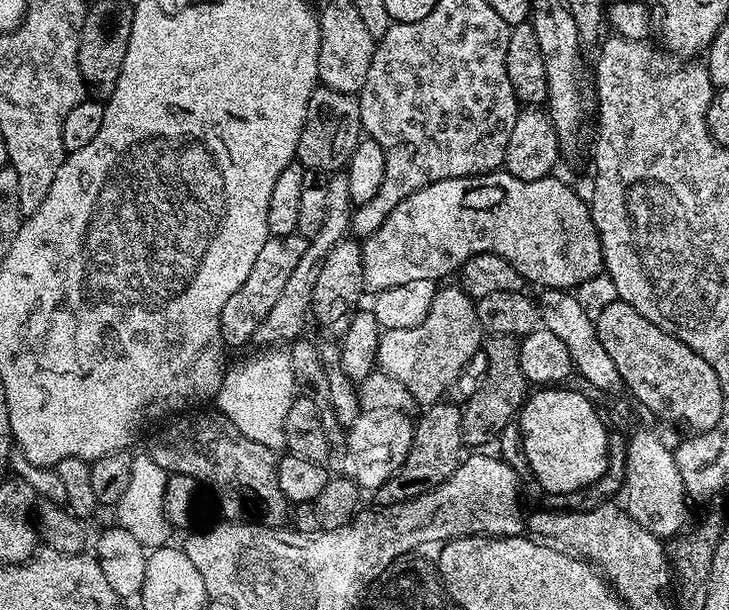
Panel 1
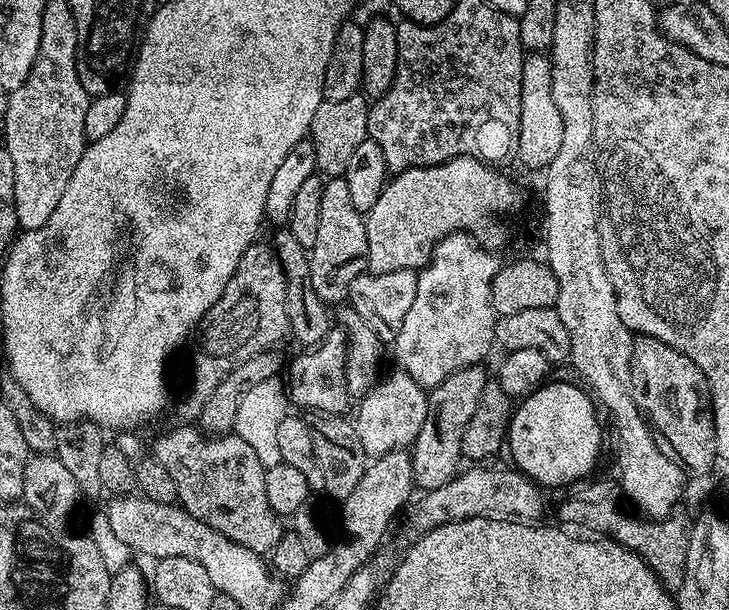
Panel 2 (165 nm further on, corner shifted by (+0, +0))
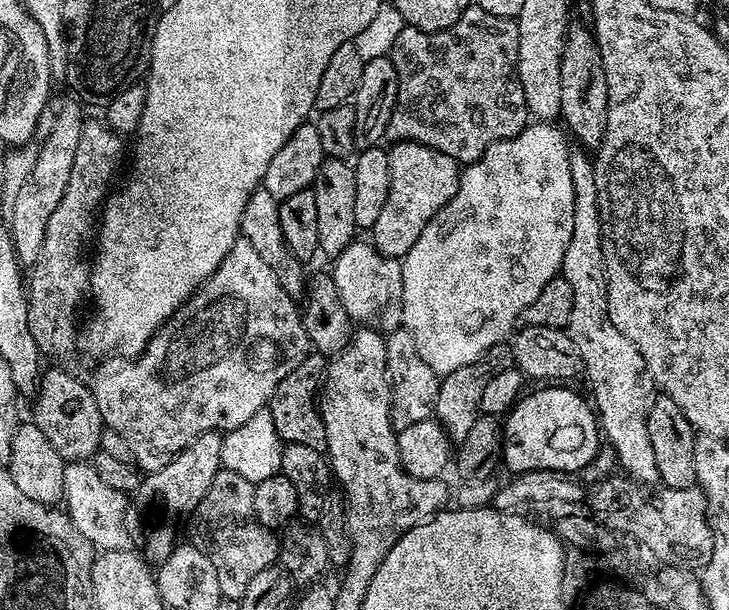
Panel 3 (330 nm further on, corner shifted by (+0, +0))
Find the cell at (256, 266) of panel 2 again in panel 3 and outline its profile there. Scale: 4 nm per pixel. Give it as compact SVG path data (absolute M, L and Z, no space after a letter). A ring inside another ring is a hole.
M241 238L234 242L230 254L222 258L218 270L214 270L212 277L205 284L200 285L192 293L192 297L153 334L152 341L144 347L143 352L135 358L121 358L119 355L112 354L101 359L97 363L100 365L97 366L96 373L93 374L92 380L90 379L90 387L94 394L94 402L98 402L98 410L102 414L107 431L126 438L135 467L141 473L147 474L162 470L162 466L166 466L181 450L193 444L202 434L233 432L238 426L242 426L242 422L250 422L254 414L265 411L269 407L278 382L282 382L282 378L286 378L286 374L290 374L290 370L294 370L294 366L301 364L309 354L308 335L304 329L302 312L297 301L290 294L286 294L286 290L282 290L274 270L270 270L270 266L256 253L254 246L250 246L248 240Z

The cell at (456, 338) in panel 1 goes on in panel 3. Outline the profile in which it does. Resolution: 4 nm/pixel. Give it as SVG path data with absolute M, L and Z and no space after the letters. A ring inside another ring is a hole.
M532 122L514 138L498 140L490 145L475 162L461 171L460 185L454 198L450 198L445 208L438 210L438 214L428 223L426 230L418 234L418 242L414 242L414 246L410 246L410 250L402 257L400 269L402 270L403 327L408 328L410 334L414 334L414 346L418 346L418 354L422 354L422 362L426 362L426 366L430 366L430 370L434 370L441 378L449 376L462 366L470 366L470 362L482 358L482 354L486 354L490 346L505 343L513 335L522 310L526 310L526 306L530 306L530 302L534 302L534 298L538 298L538 294L546 290L551 280L561 275L560 267L564 261L566 246L570 242L570 234L574 234L574 178L570 178L572 152L570 147L568 148L569 137L563 127L552 127L556 126L548 122Z

